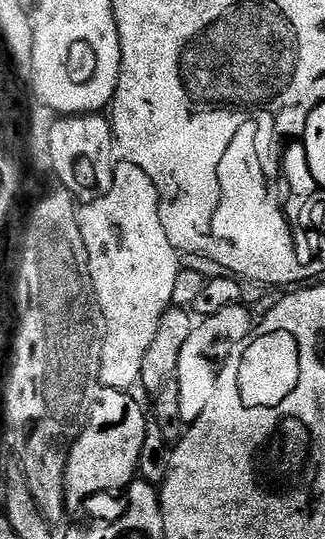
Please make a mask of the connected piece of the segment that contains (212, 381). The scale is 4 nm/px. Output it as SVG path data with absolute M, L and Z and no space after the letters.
M237 304L222 308L215 315L203 317L193 327L191 336L184 343L180 351L179 366L176 379L179 384L180 416L183 423L194 422L208 403L212 400L212 392L216 392L218 373L222 371L220 363L230 346L236 342L241 344L252 332L251 312L245 305Z

